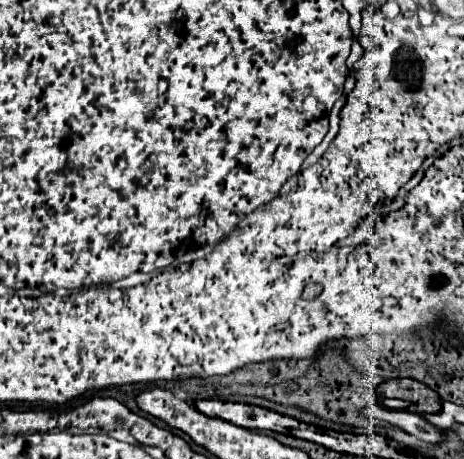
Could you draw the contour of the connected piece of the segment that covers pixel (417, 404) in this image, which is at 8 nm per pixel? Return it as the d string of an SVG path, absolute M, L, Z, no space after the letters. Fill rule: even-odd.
M412 378L386 380L376 388L376 392L378 390L384 396L404 398L406 402L410 402L410 406L406 410L410 410L414 414L432 414L432 412L440 410L440 396L426 384L412 380Z

